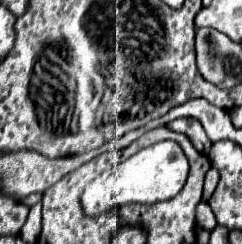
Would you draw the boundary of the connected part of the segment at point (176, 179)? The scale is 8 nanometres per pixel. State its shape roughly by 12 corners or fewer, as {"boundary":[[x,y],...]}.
{"boundary":[[178,143],[146,147],[114,171],[112,197],[178,195],[188,159]]}

